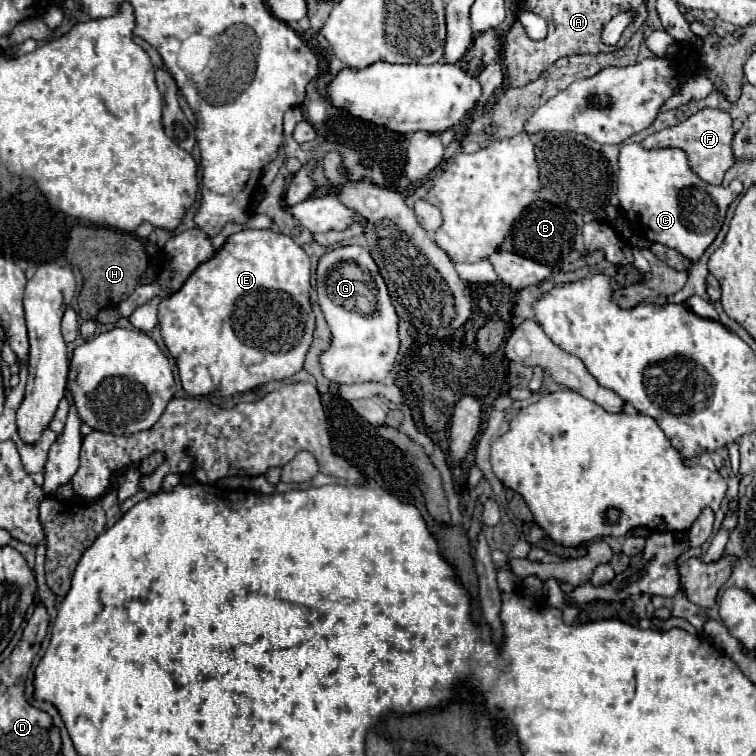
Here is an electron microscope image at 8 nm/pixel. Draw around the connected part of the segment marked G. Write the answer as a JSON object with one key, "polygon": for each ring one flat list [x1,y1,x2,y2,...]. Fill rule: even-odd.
{"polygon":[[347,245,325,253,317,267,317,293,333,335,331,347,321,355,323,375,339,385,383,381,393,369,399,351,399,319,371,253,359,245]]}

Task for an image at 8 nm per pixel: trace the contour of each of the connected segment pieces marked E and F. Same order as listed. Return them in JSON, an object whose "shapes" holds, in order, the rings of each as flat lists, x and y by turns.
{"shapes":[[[271,229,241,231,231,235,209,261,201,263,177,293,161,301,161,337,177,363,181,385,187,395,229,397,253,391,271,381,285,381,301,371,315,335,309,279,309,257,291,237]],[[703,109,703,111,691,115,689,119,685,119,683,123,679,123,675,127,667,127,659,133,653,133,653,135,645,137,641,141,641,145,647,147,647,149,677,147,677,149,685,151,691,169,703,181,707,181,711,185,721,185,725,171,731,169,737,163,737,159,733,157,733,149,731,149,731,137,733,137,731,117,723,111,717,111,717,109]]]}

